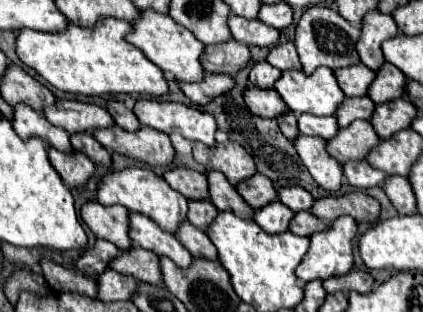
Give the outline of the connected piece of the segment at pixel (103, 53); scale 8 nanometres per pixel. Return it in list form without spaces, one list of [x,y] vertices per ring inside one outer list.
[[[106,18],[94,30],[82,30],[70,24],[62,34],[46,34],[36,30],[20,30],[16,40],[18,58],[36,70],[56,90],[80,94],[86,98],[98,98],[104,94],[146,94],[166,96],[168,82],[164,72],[154,66],[138,48],[126,42],[132,26],[122,20]]]

